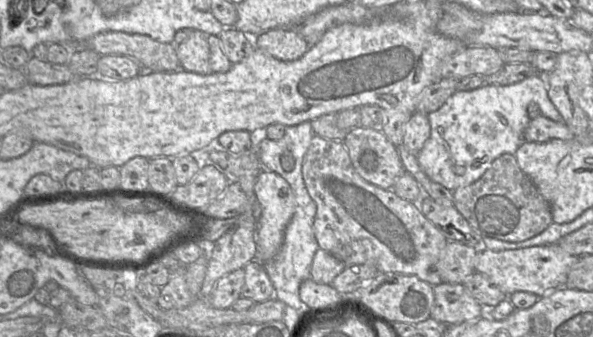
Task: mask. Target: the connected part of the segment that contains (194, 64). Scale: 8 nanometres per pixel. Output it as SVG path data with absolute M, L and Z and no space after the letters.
M194 30L190 37L176 45L180 69L202 75L213 73L210 65L210 47L208 35Z

